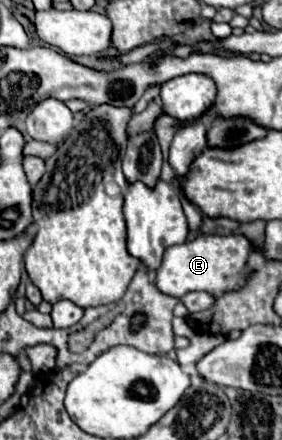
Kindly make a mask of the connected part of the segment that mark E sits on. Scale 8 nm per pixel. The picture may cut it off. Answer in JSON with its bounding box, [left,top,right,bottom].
[155,234,255,298]

